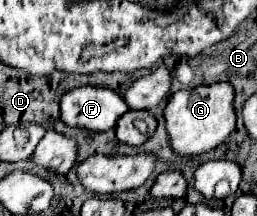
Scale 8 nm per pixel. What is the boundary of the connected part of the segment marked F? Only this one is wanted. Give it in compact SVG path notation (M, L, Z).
M80 86L66 92L60 100L60 120L68 128L106 132L128 112L124 98L110 88Z

